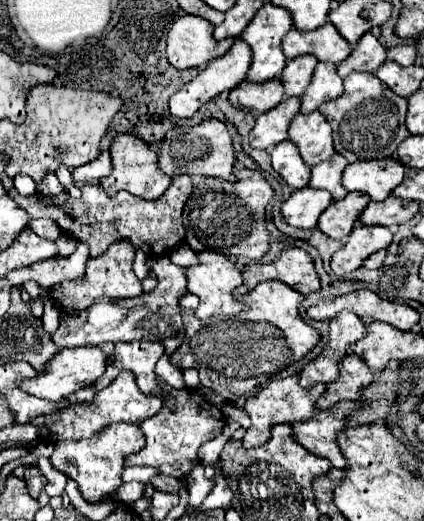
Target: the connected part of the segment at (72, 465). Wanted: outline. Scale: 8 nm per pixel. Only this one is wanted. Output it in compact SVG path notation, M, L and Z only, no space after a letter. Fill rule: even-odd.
M112 424L102 432L102 436L94 436L92 440L56 442L50 462L56 470L78 482L78 488L86 502L98 502L100 498L118 492L118 488L122 486L122 470L126 456L142 450L144 444L146 440L138 424Z

